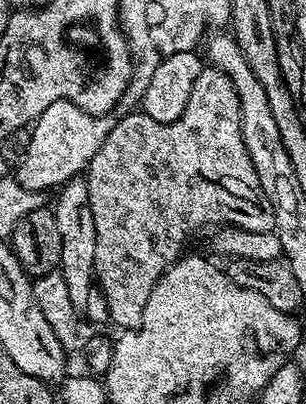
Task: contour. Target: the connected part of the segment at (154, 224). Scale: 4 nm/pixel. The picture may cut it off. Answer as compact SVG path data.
M203 68L203 70L200 72L200 76L196 76L196 84L192 88L192 96L188 96L188 108L184 108L184 112L176 120L172 120L171 122L157 122L156 120L152 120L152 116L148 116L147 114L143 114L141 112L126 112L126 115L124 115L122 119L119 117L117 121L115 121L114 127L112 127L108 132L108 136L104 140L104 144L100 144L100 152L96 152L96 156L92 156L90 165L87 166L84 171L84 177L86 179L86 183L88 184L88 204L92 204L92 221L96 223L96 260L94 261L94 281L97 289L102 291L104 300L108 304L110 322L113 323L113 325L116 324L118 326L122 326L118 328L133 328L141 324L142 317L144 316L144 304L148 304L148 296L152 292L152 288L156 284L156 280L160 280L162 273L164 273L166 269L169 268L174 262L177 262L179 258L183 257L184 249L182 250L182 242L188 241L190 234L196 233L201 226L211 225L210 227L213 227L215 224L229 224L231 226L239 226L241 230L247 230L248 232L268 232L269 230L274 229L274 213L271 212L269 205L267 205L262 197L260 180L256 176L254 165L248 156L248 148L242 139L242 129L238 123L238 93L236 93L234 90L232 80L223 70Z

